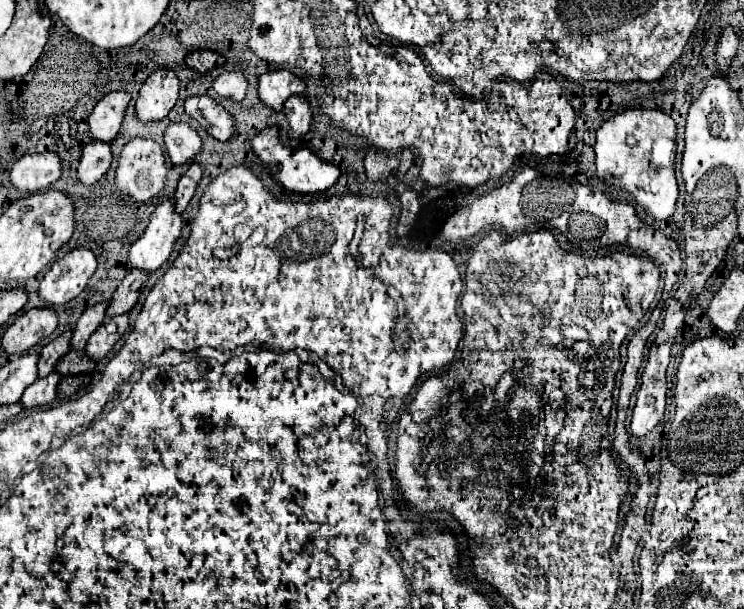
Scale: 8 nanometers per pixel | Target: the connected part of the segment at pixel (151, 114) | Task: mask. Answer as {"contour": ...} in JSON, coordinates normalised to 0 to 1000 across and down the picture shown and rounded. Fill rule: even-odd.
{"contour":[[[233,115],[206,118],[187,148],[187,164],[181,171],[184,190],[192,200],[219,197],[241,161],[241,128]]]}

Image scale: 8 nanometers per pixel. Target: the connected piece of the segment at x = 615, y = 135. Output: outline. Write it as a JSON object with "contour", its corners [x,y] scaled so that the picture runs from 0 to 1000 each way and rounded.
{"contour":[[[843,181],[808,204],[802,213],[802,292],[843,312],[880,361],[897,361],[907,348],[913,305],[907,292],[907,200],[888,181]]]}

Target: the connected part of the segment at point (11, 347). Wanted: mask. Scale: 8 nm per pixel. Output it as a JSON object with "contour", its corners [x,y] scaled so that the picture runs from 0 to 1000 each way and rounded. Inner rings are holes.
{"contour":[[[42,506],[26,519],[4,548],[4,575],[9,581],[28,581],[69,552],[79,535],[71,506]]]}

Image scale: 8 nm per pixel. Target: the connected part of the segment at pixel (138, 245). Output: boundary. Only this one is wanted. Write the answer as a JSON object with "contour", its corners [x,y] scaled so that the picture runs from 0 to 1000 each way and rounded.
{"contour":[[[216,332],[206,348],[195,384],[176,404],[176,433],[198,447],[208,447],[211,440],[216,440],[227,427],[235,397],[243,391],[243,378],[246,355],[238,351],[235,332]]]}

